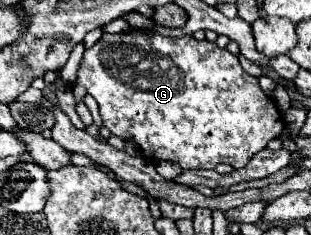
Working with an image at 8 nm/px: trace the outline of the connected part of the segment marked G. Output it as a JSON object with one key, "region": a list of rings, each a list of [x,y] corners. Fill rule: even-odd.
{"region":[[[145,32],[105,34],[93,48],[85,50],[77,84],[85,86],[97,100],[103,126],[111,134],[135,142],[147,160],[169,160],[183,170],[209,170],[221,162],[243,168],[255,152],[279,138],[285,126],[275,100],[263,94],[259,80],[241,68],[237,56],[213,42],[199,42],[193,36],[165,38]]]}

